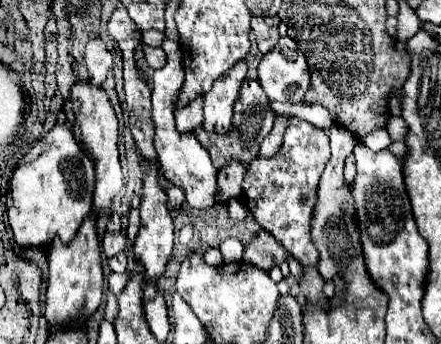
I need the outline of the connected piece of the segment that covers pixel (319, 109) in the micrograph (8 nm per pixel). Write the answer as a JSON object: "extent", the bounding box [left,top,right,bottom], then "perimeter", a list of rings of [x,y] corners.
{"extent":[270,101,332,131],"perimeter":[[[300,101],[300,103],[270,103],[270,105],[278,115],[284,115],[284,117],[296,115],[296,117],[300,117],[300,119],[304,119],[304,121],[308,121],[314,127],[320,127],[324,131],[328,131],[330,125],[332,125],[328,111],[318,103]]]}

